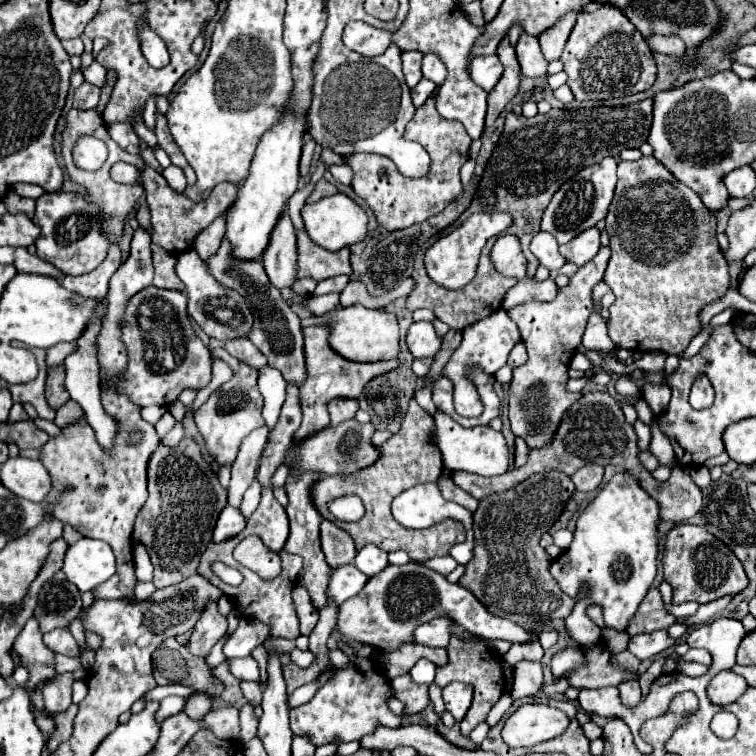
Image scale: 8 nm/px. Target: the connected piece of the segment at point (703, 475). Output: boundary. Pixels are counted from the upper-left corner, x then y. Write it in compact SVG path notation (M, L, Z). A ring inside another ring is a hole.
M695 466L691 467L690 475L701 489L707 487L712 481L710 472L705 466Z

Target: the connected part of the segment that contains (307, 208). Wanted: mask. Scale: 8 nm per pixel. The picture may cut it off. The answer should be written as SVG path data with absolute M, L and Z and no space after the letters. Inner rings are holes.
M341 192L321 198L313 204L305 204L301 210L301 216L303 216L309 238L327 250L339 250L339 248L351 246L351 244L363 240L363 236L367 234L367 216L365 216L363 208Z

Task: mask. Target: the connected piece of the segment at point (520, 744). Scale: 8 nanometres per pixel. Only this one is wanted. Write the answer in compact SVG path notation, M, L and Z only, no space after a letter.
M523 704L507 718L503 740L513 748L531 748L557 738L567 726L569 718L561 710L542 704Z

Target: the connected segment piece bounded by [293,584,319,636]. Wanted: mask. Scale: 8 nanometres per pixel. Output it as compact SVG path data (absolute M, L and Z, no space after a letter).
M295 586L293 588L293 604L295 604L295 610L297 610L297 616L299 616L299 630L303 636L309 636L319 620L319 612L313 608L311 604L311 598L307 596L307 590L303 586Z

